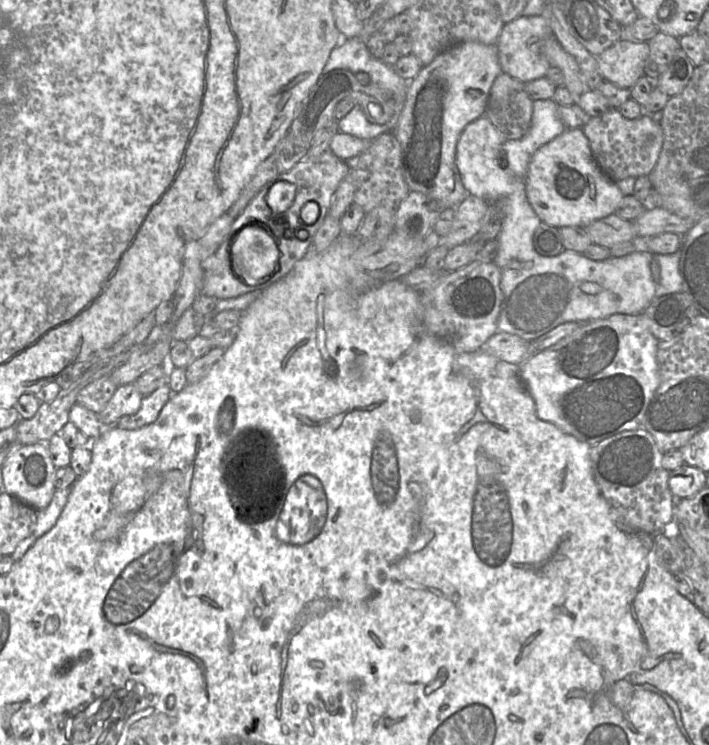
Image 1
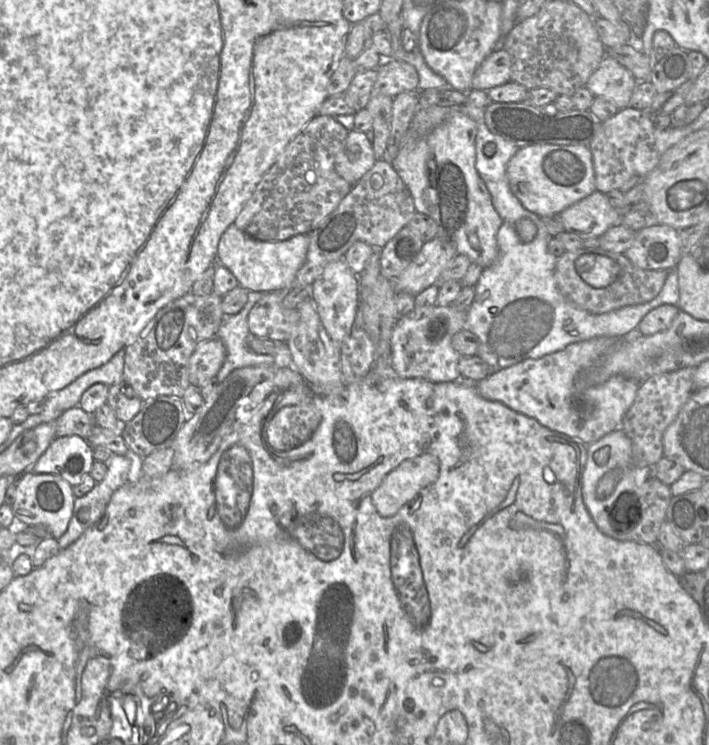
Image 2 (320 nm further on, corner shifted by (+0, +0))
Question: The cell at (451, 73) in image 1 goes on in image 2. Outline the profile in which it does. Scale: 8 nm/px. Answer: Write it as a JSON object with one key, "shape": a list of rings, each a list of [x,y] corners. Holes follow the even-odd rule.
{"shape":[[[451,111],[449,117],[425,137],[407,136],[391,165],[408,188],[417,212],[432,218],[437,225],[437,235],[453,243],[457,254],[466,255],[472,263],[483,268],[492,265],[498,257],[496,235],[502,220],[496,212],[491,195],[475,168],[475,137],[477,126],[473,119]]]}

